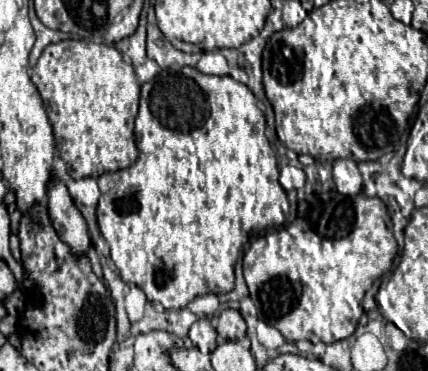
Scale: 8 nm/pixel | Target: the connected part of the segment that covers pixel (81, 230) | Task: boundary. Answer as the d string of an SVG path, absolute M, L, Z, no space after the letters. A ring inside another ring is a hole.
M52 178L52 184L48 184L48 214L58 236L72 248L72 252L86 254L90 246L86 220L60 178Z

